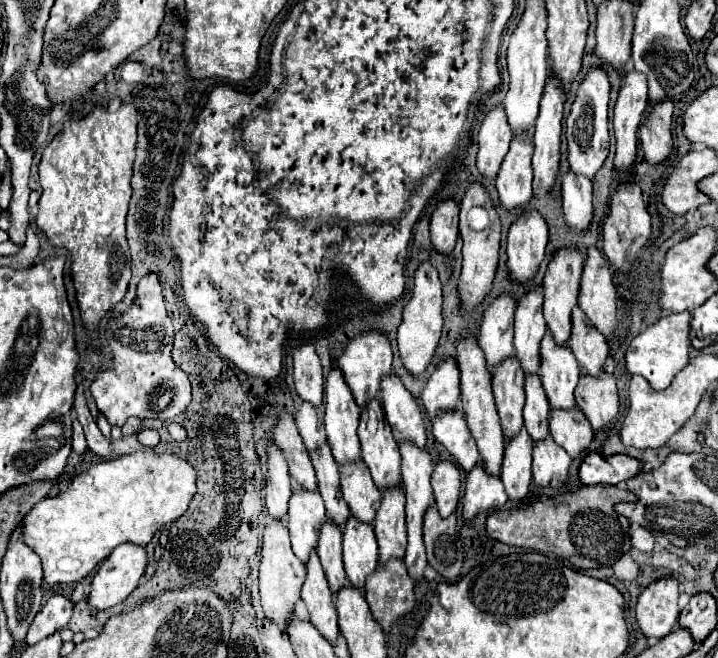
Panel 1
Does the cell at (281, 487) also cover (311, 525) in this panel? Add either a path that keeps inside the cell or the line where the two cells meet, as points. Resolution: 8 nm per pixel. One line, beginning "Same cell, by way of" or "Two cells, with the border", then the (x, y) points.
Two cells, with the border (287, 526), (289, 500), (293, 495), (295, 486)

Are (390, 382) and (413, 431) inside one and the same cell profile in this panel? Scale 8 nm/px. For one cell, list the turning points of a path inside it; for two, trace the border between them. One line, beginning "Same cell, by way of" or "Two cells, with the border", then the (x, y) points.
Same cell, by way of (396, 415)

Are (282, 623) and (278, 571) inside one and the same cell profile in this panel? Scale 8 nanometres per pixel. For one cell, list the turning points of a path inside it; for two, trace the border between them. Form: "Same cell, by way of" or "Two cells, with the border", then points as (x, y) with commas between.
Same cell, by way of (279, 597)

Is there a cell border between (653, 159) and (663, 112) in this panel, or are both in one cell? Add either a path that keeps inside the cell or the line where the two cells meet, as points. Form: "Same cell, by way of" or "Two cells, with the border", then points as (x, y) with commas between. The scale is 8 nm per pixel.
Same cell, by way of (666, 125)

